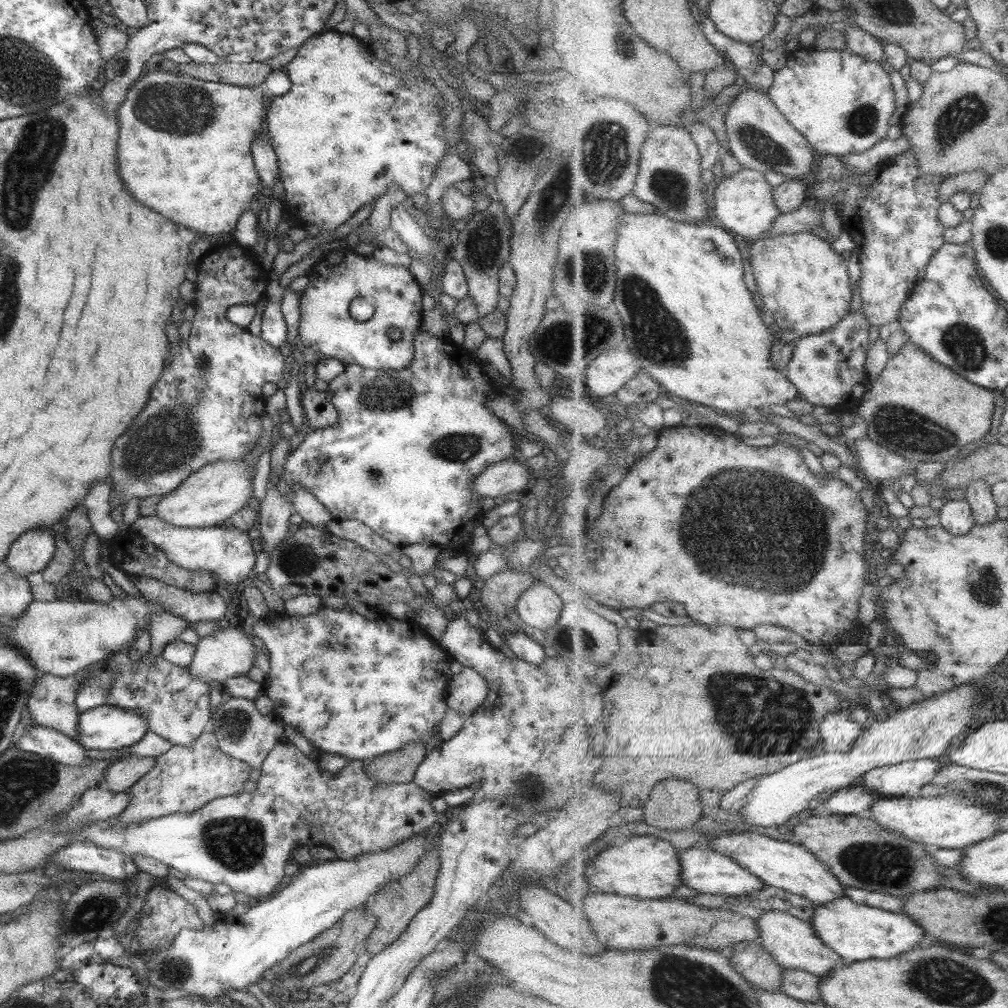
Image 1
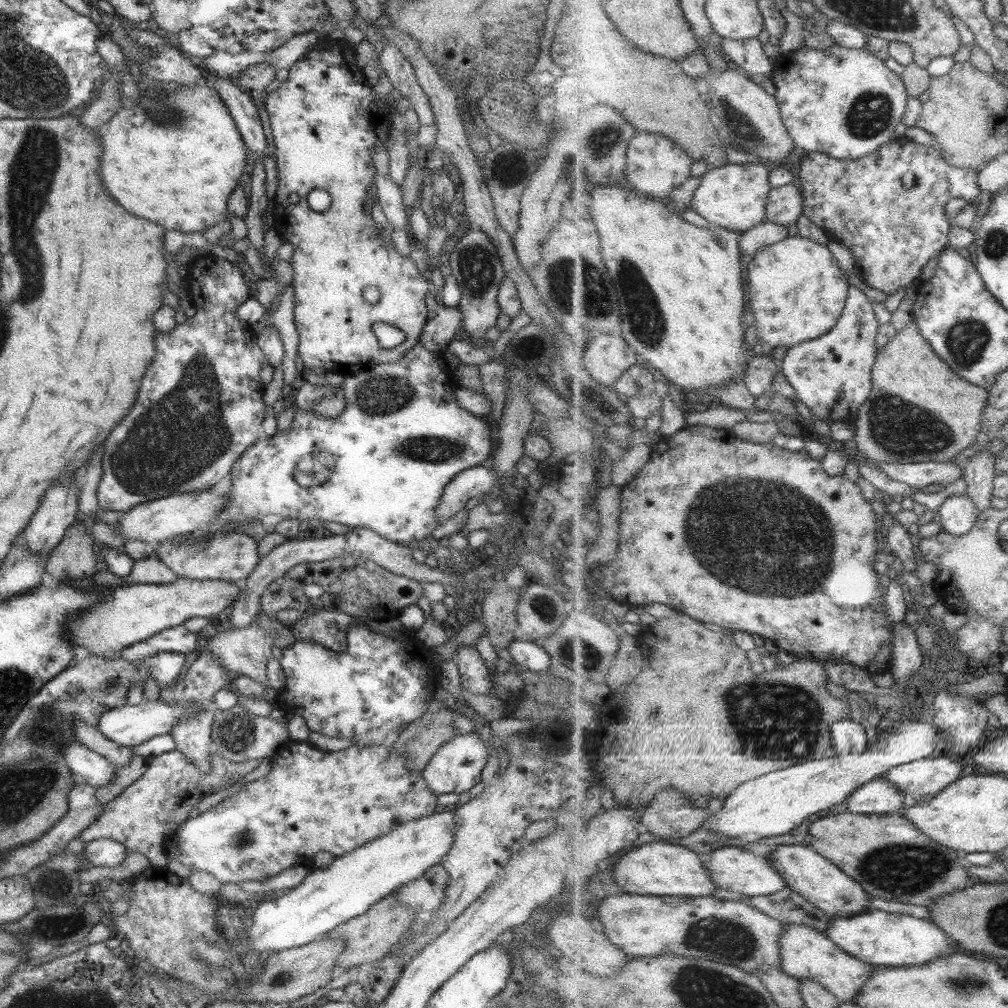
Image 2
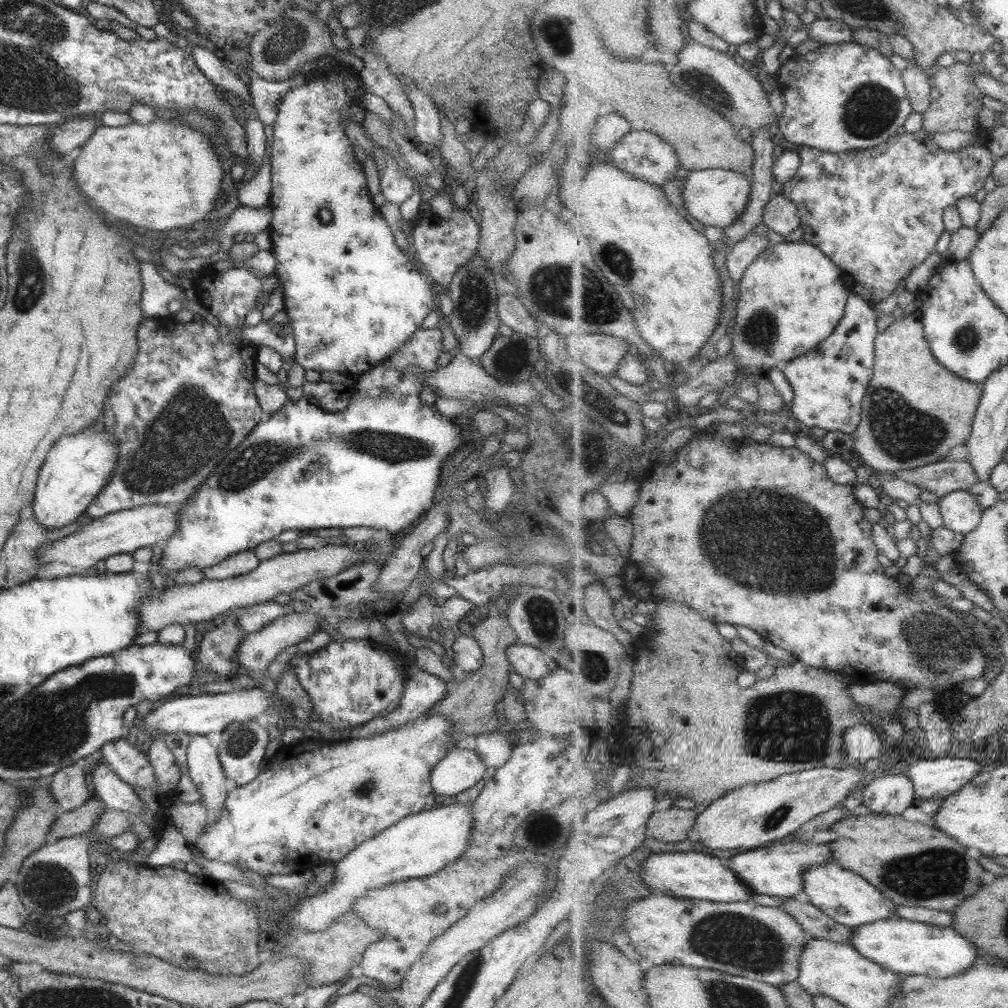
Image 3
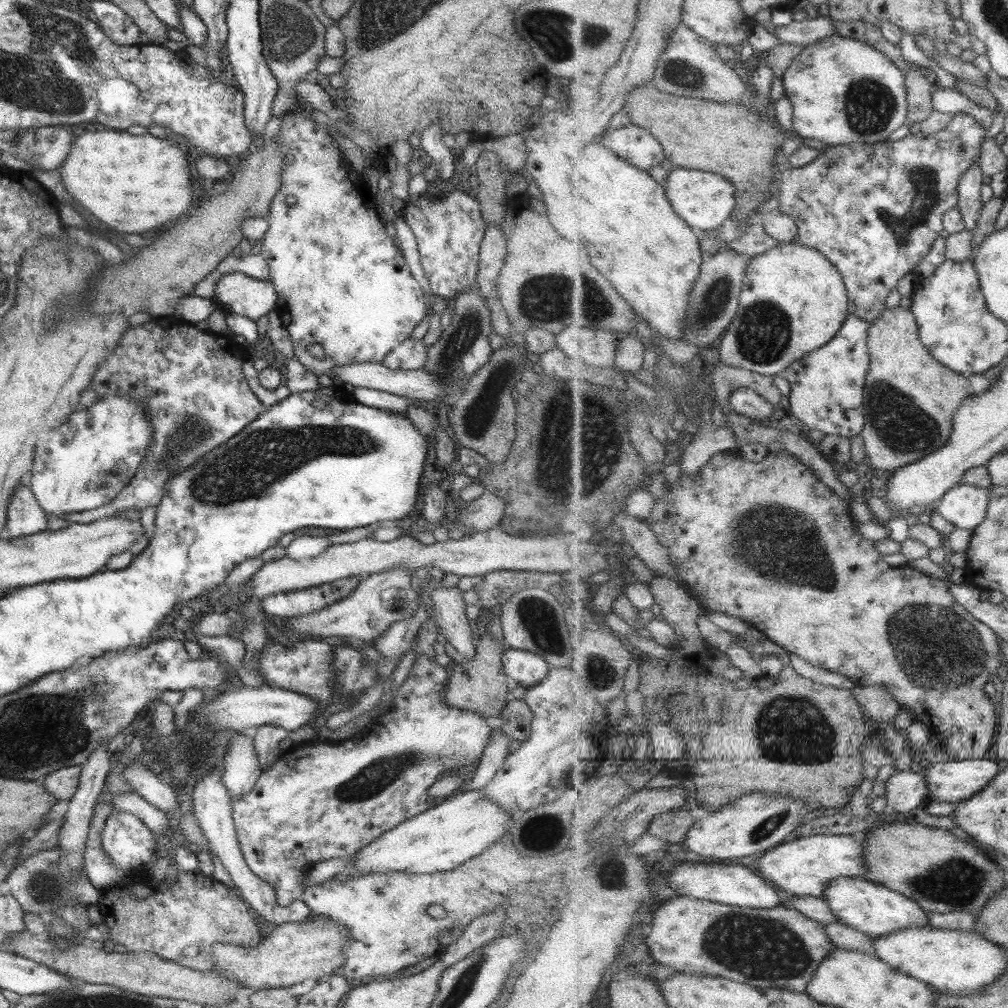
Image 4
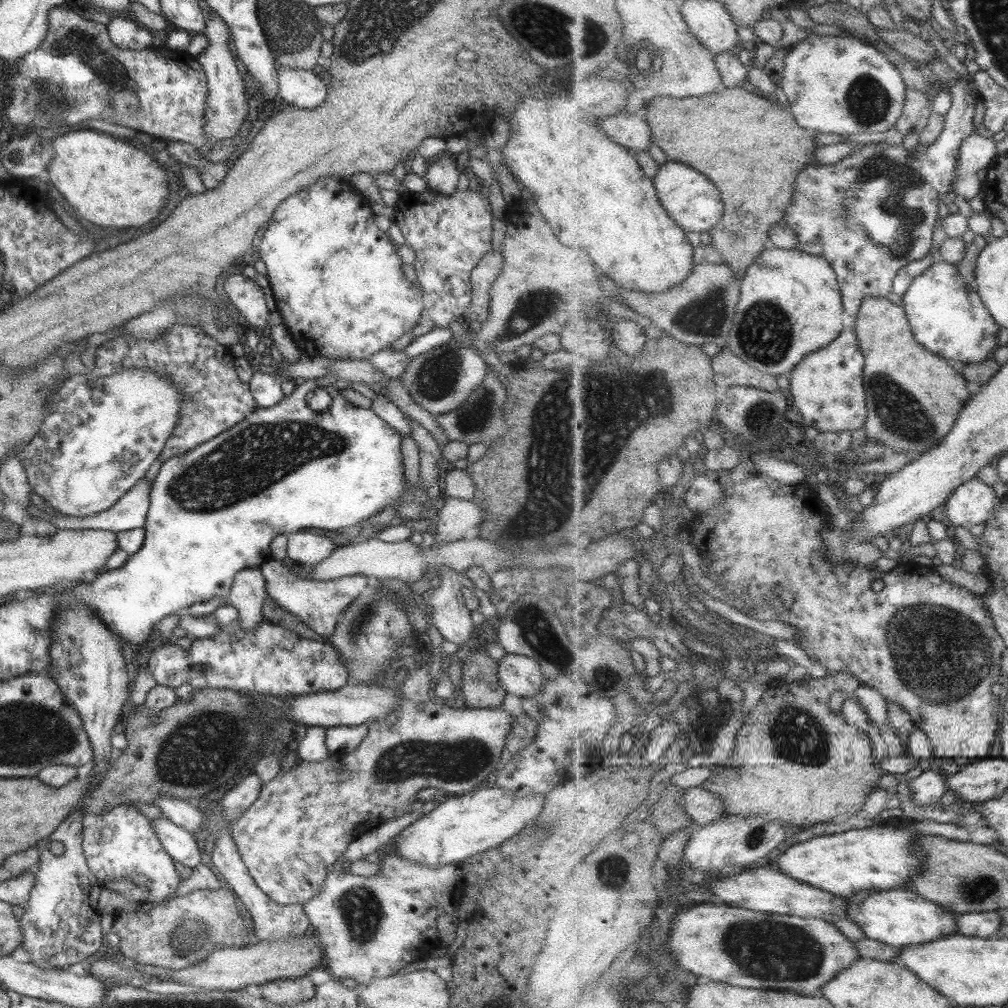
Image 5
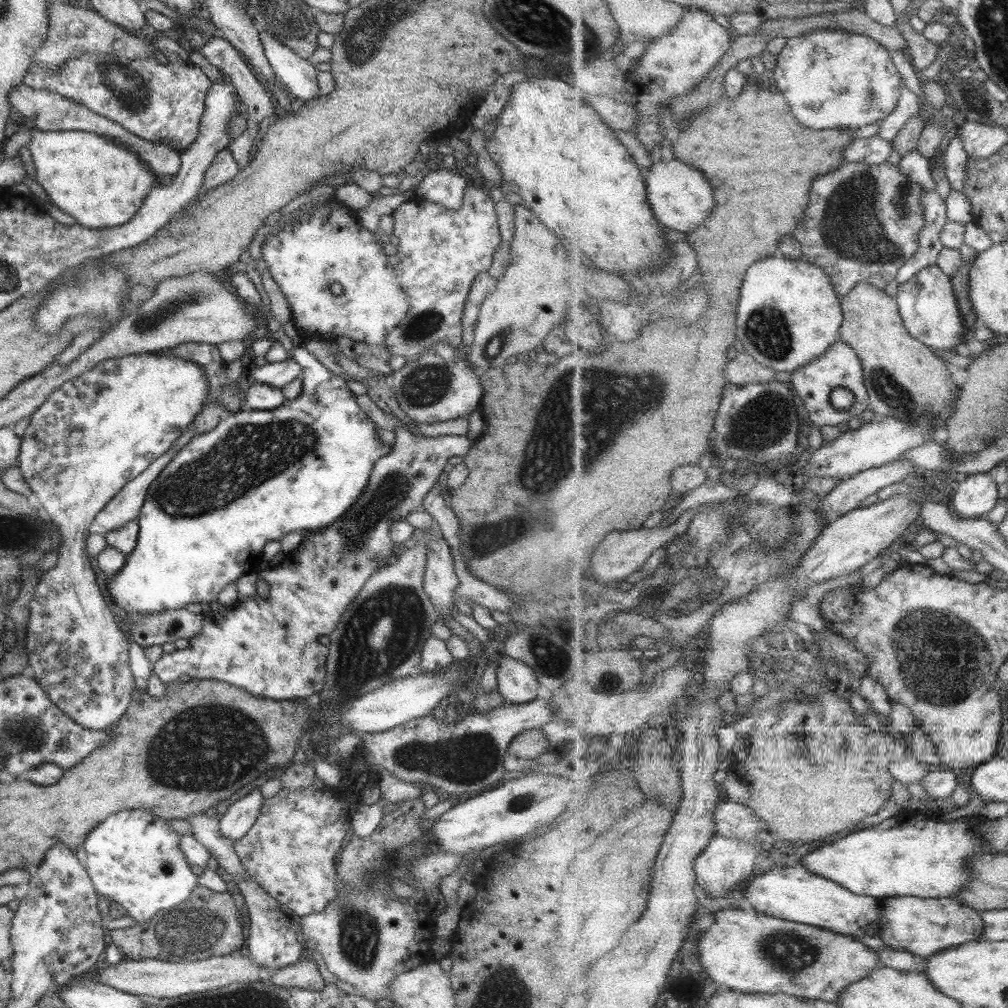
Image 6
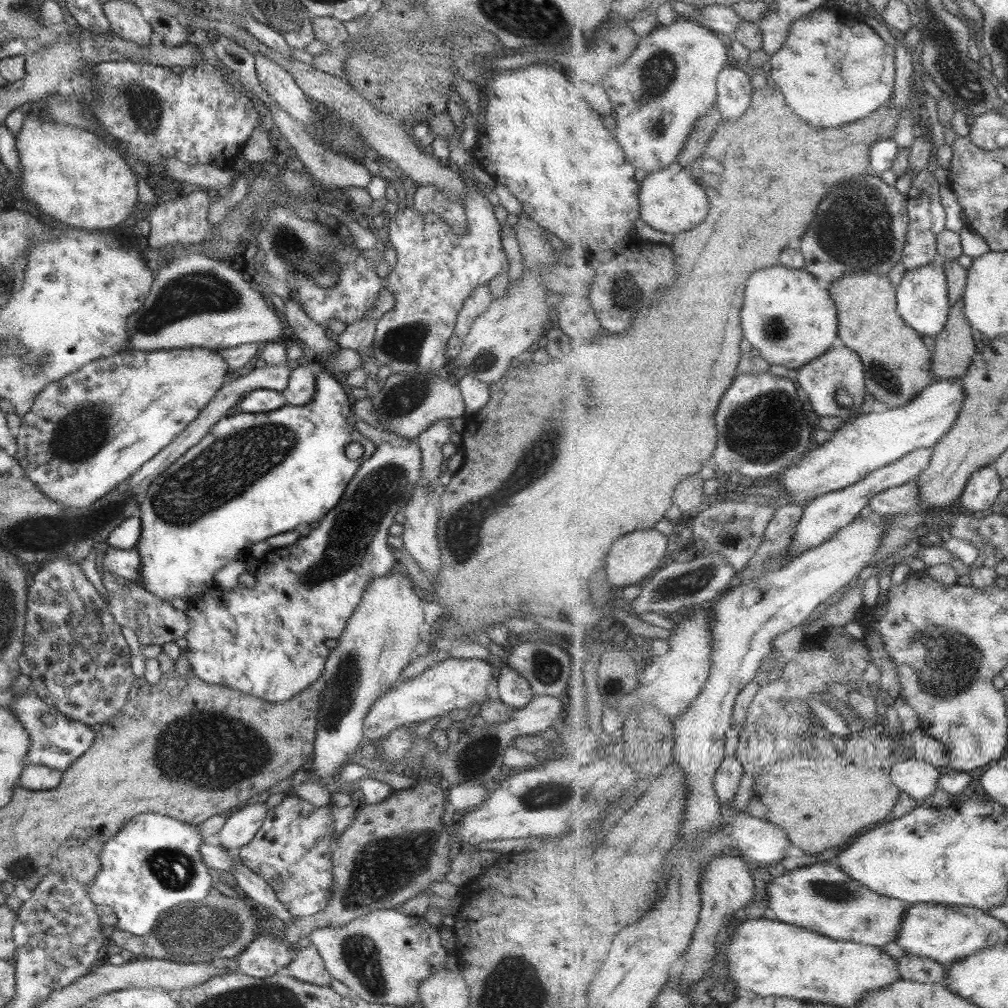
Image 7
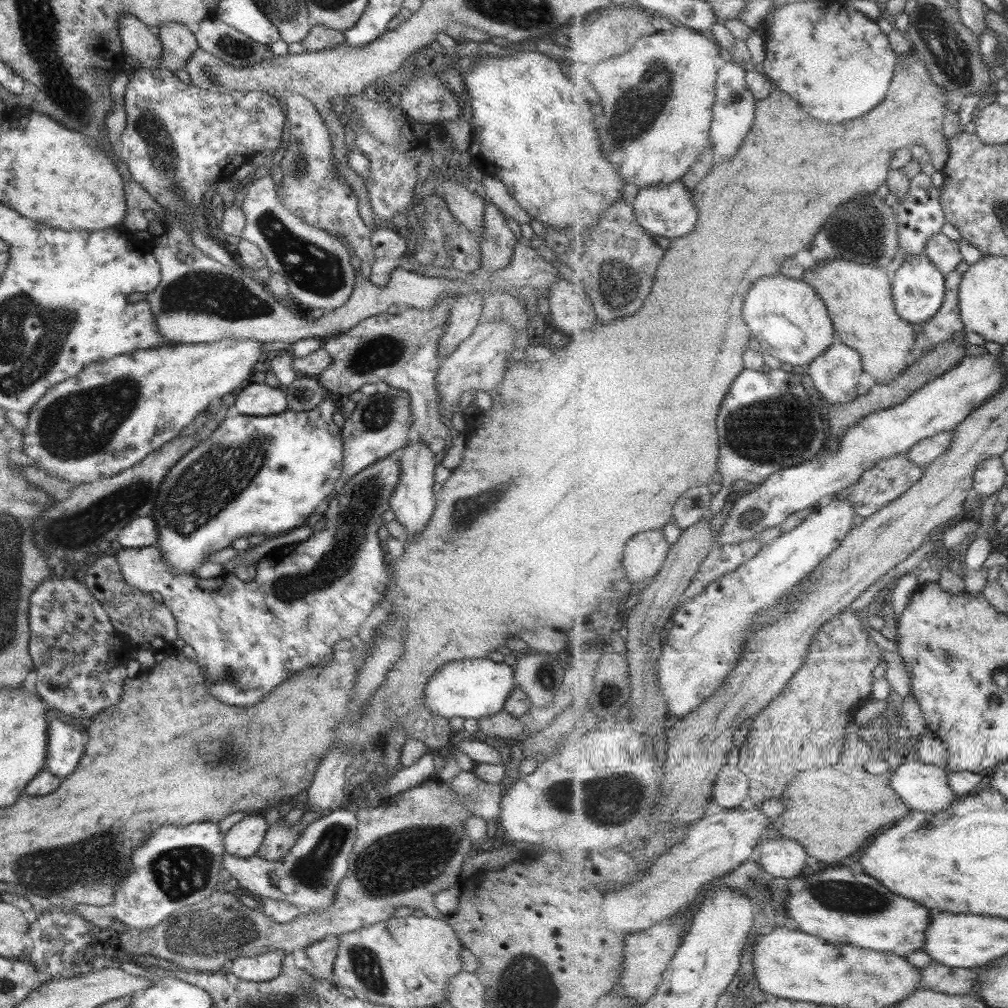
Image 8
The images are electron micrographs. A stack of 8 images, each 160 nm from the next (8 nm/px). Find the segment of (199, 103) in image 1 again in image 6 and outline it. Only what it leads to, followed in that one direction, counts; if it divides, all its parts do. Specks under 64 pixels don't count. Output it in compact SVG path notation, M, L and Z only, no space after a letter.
M31 128L31 139L27 145L35 166L35 180L49 200L73 216L79 226L89 229L123 225L135 216L151 186L156 186L157 177L137 156L129 154L116 141L87 131L40 131Z

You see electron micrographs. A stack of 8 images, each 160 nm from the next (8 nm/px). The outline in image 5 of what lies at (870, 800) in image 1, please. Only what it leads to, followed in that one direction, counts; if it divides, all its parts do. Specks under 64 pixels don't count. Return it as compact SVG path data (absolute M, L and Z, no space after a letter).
M941 770L923 771L918 777L909 781L908 788L913 802L921 807L929 804L935 805L949 790L945 772Z

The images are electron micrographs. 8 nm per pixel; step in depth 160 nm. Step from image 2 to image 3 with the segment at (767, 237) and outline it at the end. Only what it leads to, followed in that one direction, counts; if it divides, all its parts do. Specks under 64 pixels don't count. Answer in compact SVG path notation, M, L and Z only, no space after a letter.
M751 233L743 241L729 248L726 267L733 282L739 285L750 264L771 244L765 234Z

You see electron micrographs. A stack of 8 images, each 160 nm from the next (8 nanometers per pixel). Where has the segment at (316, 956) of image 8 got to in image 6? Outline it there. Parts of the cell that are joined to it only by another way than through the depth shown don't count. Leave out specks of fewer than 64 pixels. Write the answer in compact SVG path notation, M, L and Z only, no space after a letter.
M304 958L295 964L276 969L267 981L277 988L305 988L319 992L324 987L324 981L317 971L318 963L317 959Z

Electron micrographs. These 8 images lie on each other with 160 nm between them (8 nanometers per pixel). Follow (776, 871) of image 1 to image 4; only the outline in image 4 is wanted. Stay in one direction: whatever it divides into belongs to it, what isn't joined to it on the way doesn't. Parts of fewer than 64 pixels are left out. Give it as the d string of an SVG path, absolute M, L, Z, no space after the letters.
M865 877L835 879L826 888L826 894L823 897L831 905L833 914L836 914L839 923L867 933L873 938L901 932L907 928L931 926L929 912L917 900L911 900L910 897L895 889L887 888L886 885L872 883Z

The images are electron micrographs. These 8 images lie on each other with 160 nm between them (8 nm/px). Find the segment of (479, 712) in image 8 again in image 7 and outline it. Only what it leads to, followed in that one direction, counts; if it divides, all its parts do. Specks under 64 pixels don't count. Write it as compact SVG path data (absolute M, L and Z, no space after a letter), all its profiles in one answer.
M451 659L431 664L431 667L411 679L399 681L385 695L375 700L363 720L364 741L374 743L387 737L400 727L412 727L423 720L445 716L453 709L467 709L487 699L486 687L493 680L492 668L487 662L477 659Z

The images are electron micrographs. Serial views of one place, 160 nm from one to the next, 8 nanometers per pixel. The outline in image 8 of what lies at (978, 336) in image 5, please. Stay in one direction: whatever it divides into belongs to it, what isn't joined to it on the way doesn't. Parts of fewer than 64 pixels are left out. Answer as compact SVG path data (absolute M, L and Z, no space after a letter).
M927 253L907 255L907 259L896 270L892 285L899 316L912 324L931 321L946 300L946 275Z

